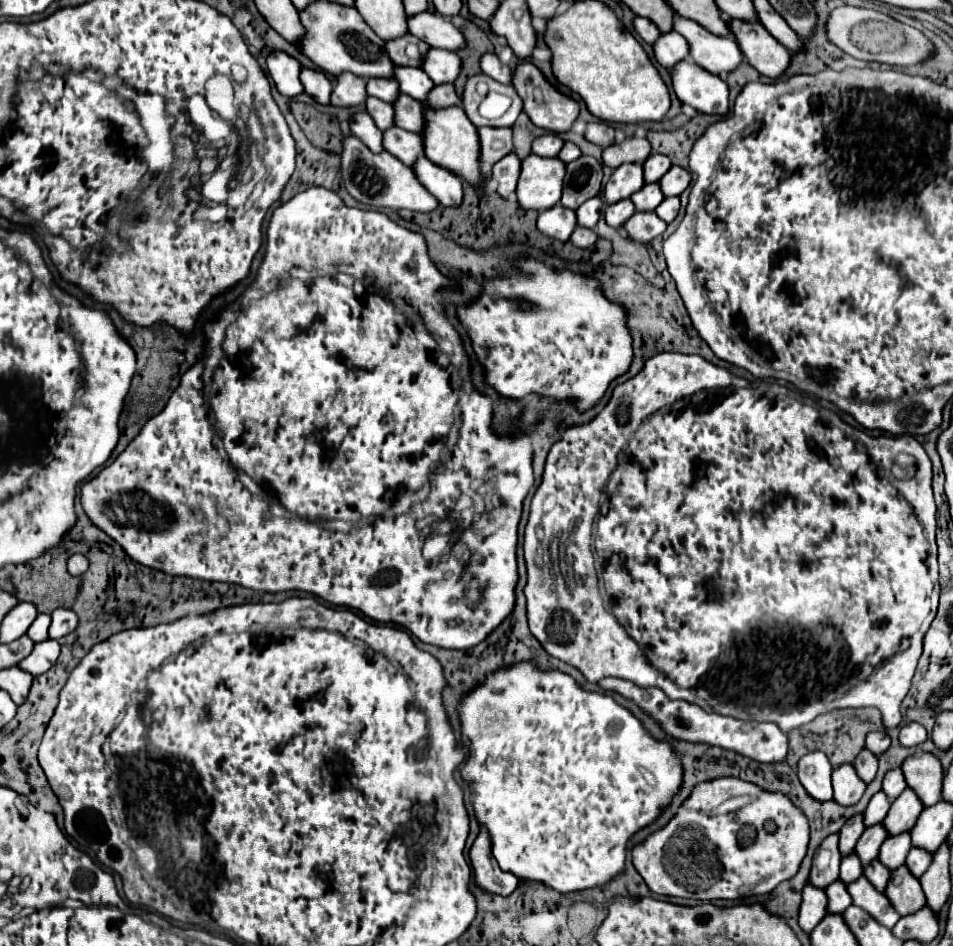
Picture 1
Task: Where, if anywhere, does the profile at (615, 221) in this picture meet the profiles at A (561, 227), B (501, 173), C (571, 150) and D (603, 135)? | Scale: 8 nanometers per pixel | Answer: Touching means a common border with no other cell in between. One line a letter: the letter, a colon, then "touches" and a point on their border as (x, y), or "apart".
A: apart
B: apart
C: apart
D: apart

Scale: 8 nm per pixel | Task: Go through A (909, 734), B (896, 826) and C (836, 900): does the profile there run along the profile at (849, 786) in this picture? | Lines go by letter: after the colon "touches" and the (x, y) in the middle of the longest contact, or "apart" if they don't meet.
A: apart
B: apart
C: apart

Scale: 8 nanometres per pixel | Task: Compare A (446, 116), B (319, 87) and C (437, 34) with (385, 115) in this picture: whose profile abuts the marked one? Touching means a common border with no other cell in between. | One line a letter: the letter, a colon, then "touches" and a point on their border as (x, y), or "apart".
A: apart
B: apart
C: apart

